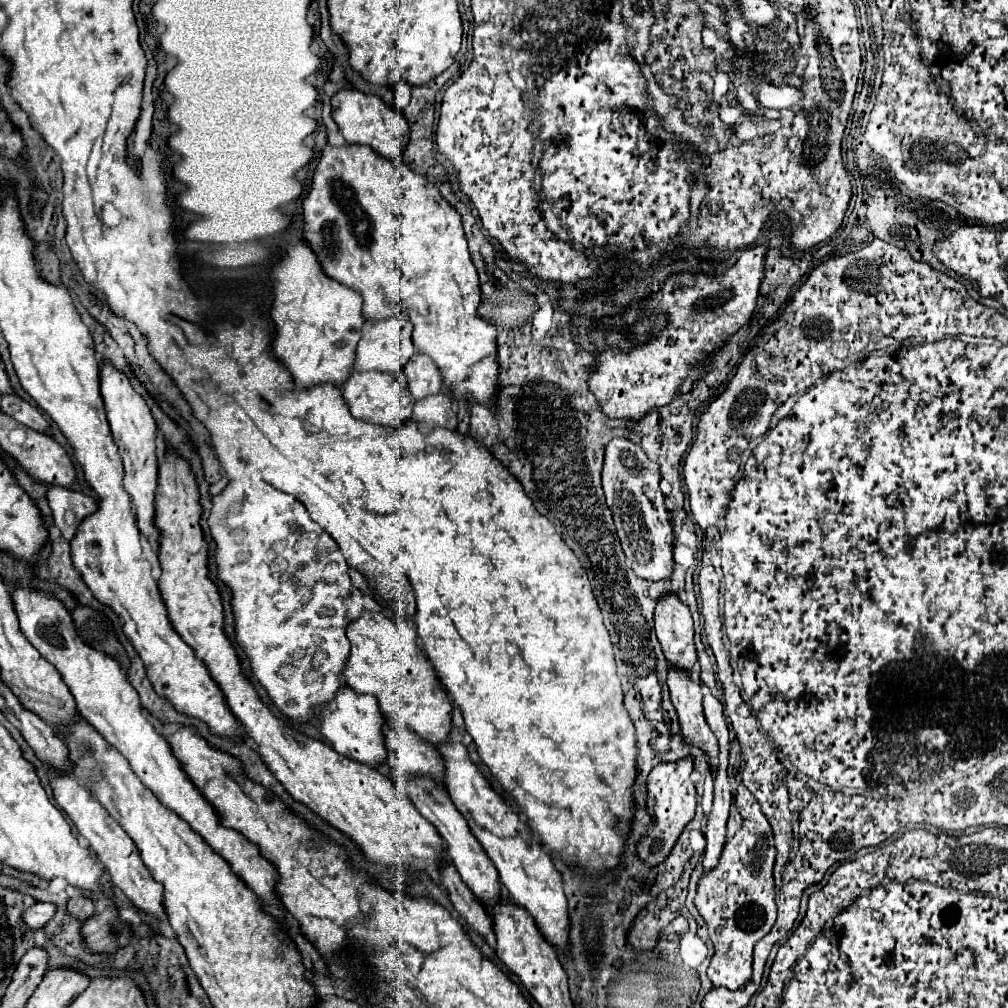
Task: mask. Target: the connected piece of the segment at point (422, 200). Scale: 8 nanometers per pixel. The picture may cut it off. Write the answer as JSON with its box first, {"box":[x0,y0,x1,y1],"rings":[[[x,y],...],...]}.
{"box":[303,90,499,412],"rings":[[[355,90],[335,94],[331,104],[331,116],[347,144],[337,148],[327,144],[323,148],[323,156],[313,176],[311,192],[303,202],[303,234],[313,254],[317,256],[323,274],[361,294],[365,320],[385,320],[405,308],[413,324],[415,350],[429,356],[437,364],[443,374],[447,394],[475,400],[483,406],[489,406],[493,412],[499,412],[497,326],[477,314],[481,304],[481,284],[477,268],[473,266],[471,254],[467,250],[461,216],[453,206],[449,206],[447,200],[443,200],[433,182],[421,174],[415,174],[405,164],[395,168],[393,162],[389,162],[401,156],[409,142],[409,126],[401,112],[385,106],[377,96],[367,96]]]}

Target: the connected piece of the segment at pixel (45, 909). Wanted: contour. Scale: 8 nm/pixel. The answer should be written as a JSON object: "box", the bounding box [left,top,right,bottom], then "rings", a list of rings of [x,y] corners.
{"box":[23,902,55,930],"rings":[[[37,902],[33,904],[31,908],[27,908],[23,912],[23,922],[25,926],[29,926],[31,930],[37,930],[41,928],[49,918],[53,918],[55,914],[55,906],[53,904],[43,904],[43,902]]]}

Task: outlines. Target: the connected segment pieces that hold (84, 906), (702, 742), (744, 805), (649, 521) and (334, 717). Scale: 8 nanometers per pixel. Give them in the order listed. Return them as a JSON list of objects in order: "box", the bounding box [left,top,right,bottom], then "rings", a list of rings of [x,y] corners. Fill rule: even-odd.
[{"box":[67,896,93,922],"rings":[[[75,896],[75,898],[67,900],[67,914],[81,922],[91,918],[93,916],[93,900],[85,898],[85,896]]]},{"box":[667,668,717,768],"rings":[[[671,668],[667,670],[667,686],[671,692],[671,702],[677,710],[677,716],[681,720],[681,732],[687,742],[699,746],[707,754],[707,762],[711,768],[717,768],[717,738],[707,726],[707,720],[703,716],[703,694],[701,694],[701,680],[685,670],[685,668]]]},{"box":[693,784,777,990],"rings":[[[741,784],[733,800],[727,822],[727,842],[719,864],[713,870],[703,872],[697,884],[697,896],[693,900],[715,946],[715,954],[707,970],[713,986],[737,990],[751,978],[753,948],[765,934],[769,934],[769,928],[773,928],[777,918],[773,884],[775,854],[773,830],[755,796]]]},{"box":[601,438,673,580],"rings":[[[613,438],[609,444],[605,444],[601,480],[607,506],[613,512],[617,536],[633,572],[645,580],[669,578],[673,572],[673,528],[665,508],[665,496],[659,488],[659,466],[647,458],[641,446],[627,438]]]},{"box":[321,686,387,768],"rings":[[[343,686],[341,692],[337,692],[337,696],[321,712],[321,732],[329,740],[331,748],[355,762],[363,762],[373,768],[379,768],[387,758],[385,734],[381,726],[385,726],[385,718],[379,710],[377,698],[355,694],[349,690],[349,686]]]}]

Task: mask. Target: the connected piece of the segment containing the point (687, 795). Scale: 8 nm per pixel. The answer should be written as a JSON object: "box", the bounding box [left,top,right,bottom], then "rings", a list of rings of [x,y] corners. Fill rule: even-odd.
{"box":[637,756,695,866],"rings":[[[685,756],[677,762],[659,762],[647,780],[647,808],[653,814],[653,824],[649,828],[649,834],[645,840],[641,840],[641,844],[637,846],[639,856],[649,864],[649,866],[657,866],[659,862],[665,860],[665,856],[669,854],[669,850],[673,848],[675,840],[679,838],[683,826],[695,816],[695,784],[691,780],[691,772],[693,772],[693,758]]]}

